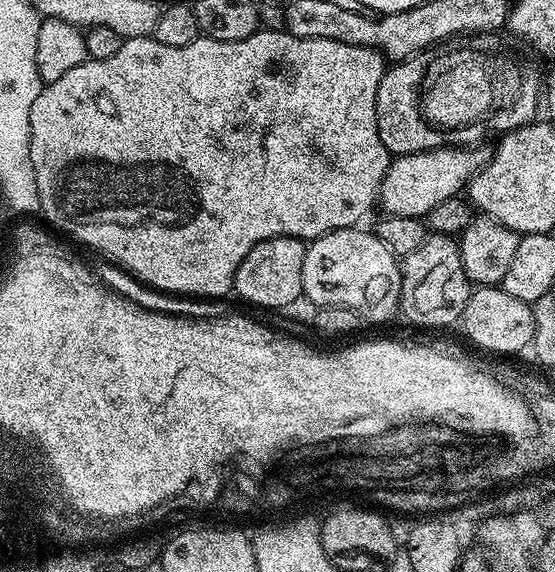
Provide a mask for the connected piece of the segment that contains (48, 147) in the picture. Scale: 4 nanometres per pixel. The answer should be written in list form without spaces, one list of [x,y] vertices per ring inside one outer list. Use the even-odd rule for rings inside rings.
[[[261,30],[261,31],[259,31],[259,32],[255,32],[255,33],[254,33],[254,34],[250,34],[250,38],[242,38],[242,39],[241,39],[241,40],[235,40],[235,41],[234,41],[234,42],[226,42],[226,41],[225,41],[225,40],[209,40],[209,39],[207,39],[207,38],[201,38],[201,39],[198,39],[198,40],[195,40],[195,41],[194,41],[194,42],[190,42],[190,46],[162,46],[162,42],[158,42],[158,41],[157,41],[157,40],[155,40],[155,39],[154,39],[154,38],[153,38],[153,37],[152,37],[152,36],[134,36],[134,37],[131,37],[131,38],[128,38],[128,39],[125,39],[125,40],[124,40],[124,41],[123,41],[123,43],[121,43],[121,45],[120,45],[120,48],[119,48],[119,49],[118,49],[118,50],[117,50],[117,51],[116,51],[116,52],[114,52],[114,53],[111,53],[111,54],[104,54],[104,55],[101,55],[101,56],[104,56],[104,57],[102,57],[102,58],[101,58],[101,60],[95,60],[95,58],[89,58],[89,59],[87,59],[87,60],[85,60],[85,61],[84,61],[84,64],[83,64],[83,65],[82,65],[82,66],[74,66],[74,70],[69,70],[69,71],[68,71],[68,73],[67,73],[67,74],[62,74],[62,78],[58,78],[58,82],[50,82],[50,83],[49,83],[49,84],[44,84],[44,85],[43,85],[43,87],[41,87],[41,90],[40,90],[40,93],[39,93],[39,94],[38,94],[38,98],[34,98],[34,106],[33,106],[33,107],[32,107],[32,109],[31,109],[31,110],[30,110],[30,162],[34,162],[34,178],[38,178],[38,198],[39,198],[39,199],[40,199],[40,211],[41,211],[41,213],[42,213],[42,216],[43,216],[43,219],[44,219],[44,217],[45,217],[45,218],[46,218],[46,219],[48,219],[48,220],[49,220],[49,222],[50,222],[50,223],[52,223],[52,224],[57,224],[57,226],[58,226],[58,227],[60,227],[60,228],[61,228],[61,230],[62,230],[62,231],[64,231],[64,232],[69,232],[69,234],[70,234],[70,235],[72,235],[72,236],[73,236],[73,238],[74,238],[74,239],[76,239],[76,240],[81,240],[81,242],[82,242],[82,243],[84,243],[84,244],[85,244],[85,246],[86,246],[86,247],[88,247],[88,248],[93,248],[93,250],[94,250],[94,251],[96,251],[96,252],[101,252],[101,254],[102,254],[102,255],[104,255],[104,258],[107,258],[107,259],[108,259],[108,260],[109,260],[109,261],[111,261],[111,263],[113,263],[113,264],[115,264],[115,265],[117,265],[117,266],[119,266],[119,267],[121,267],[121,268],[123,268],[123,269],[124,269],[124,271],[125,271],[125,272],[127,272],[127,273],[129,273],[129,274],[131,274],[131,275],[132,275],[132,276],[133,276],[133,277],[135,277],[135,279],[137,279],[137,280],[139,280],[139,281],[140,281],[140,283],[142,283],[142,284],[147,284],[147,285],[148,285],[148,287],[149,287],[149,288],[154,288],[154,289],[157,289],[157,290],[159,290],[159,291],[162,291],[162,292],[167,292],[167,293],[169,293],[169,294],[179,294],[179,295],[182,295],[182,296],[187,296],[187,297],[189,297],[189,298],[224,298],[224,297],[220,297],[220,296],[224,296],[224,295],[226,295],[226,294],[227,294],[227,292],[229,292],[229,293],[231,293],[231,292],[232,292],[232,291],[233,291],[233,288],[234,288],[234,285],[235,285],[235,283],[236,283],[236,271],[237,271],[237,270],[238,270],[238,266],[239,266],[239,265],[240,265],[240,263],[241,263],[241,262],[242,262],[242,258],[246,258],[246,254],[250,254],[250,250],[254,250],[254,246],[258,246],[258,242],[266,242],[266,241],[267,241],[267,240],[269,240],[269,239],[270,239],[270,238],[278,238],[278,237],[279,237],[279,236],[299,236],[299,237],[300,237],[300,239],[301,239],[301,240],[303,240],[303,241],[305,241],[305,242],[311,242],[311,241],[313,241],[313,240],[315,240],[315,239],[316,239],[316,237],[318,237],[318,236],[325,236],[325,235],[326,235],[326,234],[327,234],[327,232],[337,232],[337,230],[339,230],[339,228],[351,228],[351,227],[353,227],[353,226],[356,226],[356,225],[359,225],[359,224],[360,224],[360,223],[361,223],[361,222],[360,222],[360,221],[359,221],[359,220],[360,220],[360,219],[362,219],[362,218],[363,218],[363,216],[364,216],[364,215],[366,215],[366,214],[367,214],[367,212],[368,212],[368,211],[370,211],[370,210],[371,210],[371,208],[372,208],[372,204],[373,204],[373,208],[374,208],[374,205],[375,205],[375,204],[376,204],[376,203],[377,203],[377,200],[378,200],[378,197],[379,197],[379,194],[380,194],[380,183],[381,183],[381,182],[383,182],[383,180],[384,180],[384,175],[386,175],[386,173],[387,173],[387,172],[388,172],[388,165],[389,165],[389,163],[390,163],[390,154],[389,154],[389,153],[388,153],[388,151],[387,151],[387,150],[386,150],[386,146],[382,146],[382,138],[378,138],[378,122],[377,122],[377,121],[376,121],[376,95],[377,95],[377,94],[378,94],[378,86],[379,86],[379,85],[380,85],[380,83],[381,83],[381,82],[382,82],[382,78],[383,78],[383,77],[384,77],[384,74],[385,74],[385,71],[386,71],[386,60],[385,60],[385,57],[384,57],[384,56],[383,56],[383,55],[381,55],[381,53],[379,53],[379,52],[377,52],[377,51],[376,51],[376,49],[375,49],[375,48],[363,48],[363,47],[362,47],[362,46],[350,46],[350,45],[349,45],[349,44],[347,44],[347,43],[346,43],[346,42],[334,42],[334,41],[333,41],[333,40],[327,40],[327,39],[326,39],[326,38],[306,38],[306,37],[305,37],[305,36],[291,36],[291,35],[290,35],[290,33],[289,33],[289,32],[287,32],[287,30],[279,30],[279,31],[280,31],[280,32],[267,32],[267,30]]]

